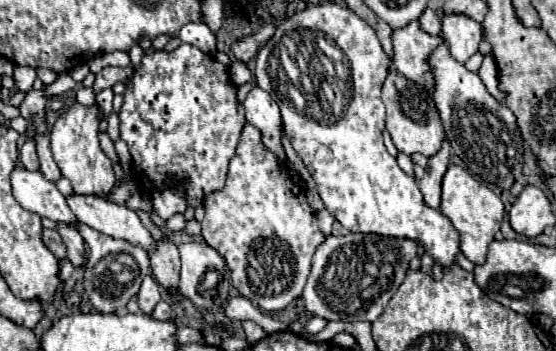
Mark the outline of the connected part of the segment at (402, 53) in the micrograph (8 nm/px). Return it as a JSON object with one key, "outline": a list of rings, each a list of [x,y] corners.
{"outline":[[[415,20],[415,22],[409,22],[405,28],[393,30],[391,40],[393,40],[395,70],[401,72],[405,78],[431,88],[433,78],[425,58],[439,42],[443,42],[443,38],[429,36],[425,30],[421,30],[419,22]]]}

